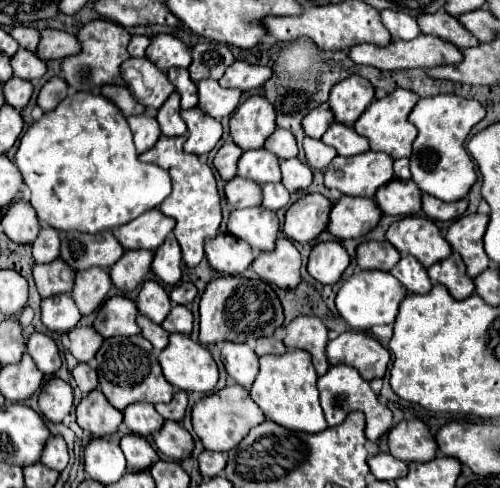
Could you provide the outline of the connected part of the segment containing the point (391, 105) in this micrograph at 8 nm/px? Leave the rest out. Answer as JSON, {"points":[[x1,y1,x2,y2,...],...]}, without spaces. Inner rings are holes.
{"points":[[396,88,386,98,374,100,370,104,370,108,366,108,366,112,356,120,354,130,360,136,366,136,370,140,370,150,386,152,392,158,408,158,412,154,412,142,418,136,416,126,408,122,408,114,412,112,412,108,416,106,418,100,420,100,418,94,414,94,410,90,404,90,404,88]]}

